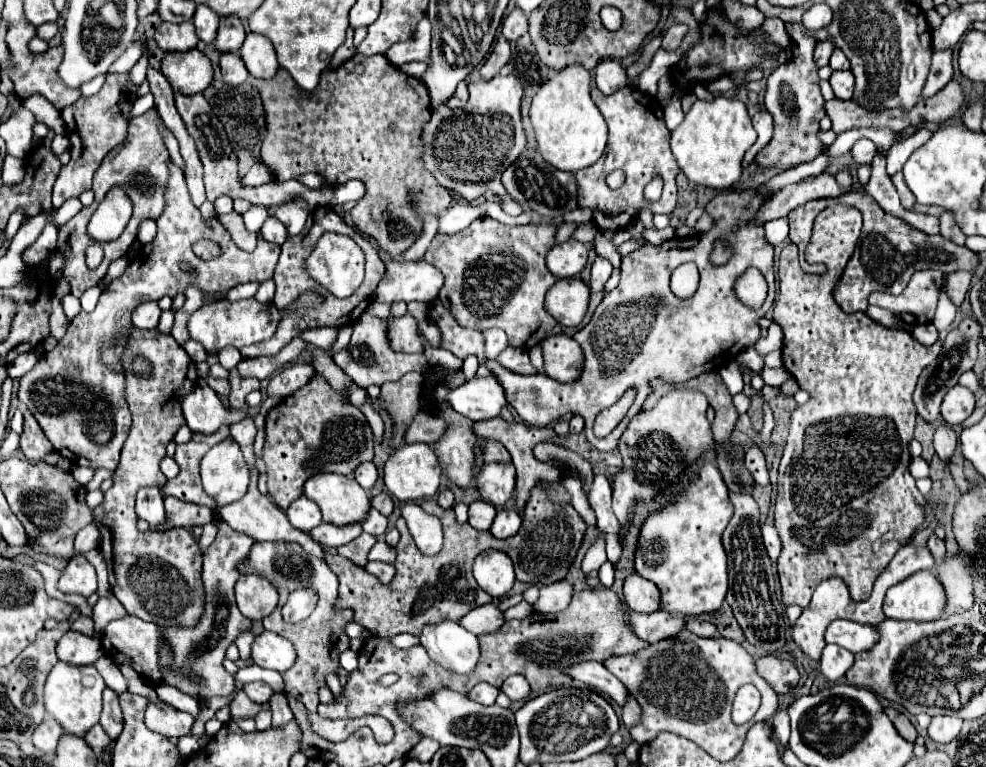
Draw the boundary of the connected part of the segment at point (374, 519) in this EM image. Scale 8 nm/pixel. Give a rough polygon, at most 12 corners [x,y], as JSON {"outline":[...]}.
{"outline":[[375,508],[363,522],[363,532],[381,538],[387,518]]}

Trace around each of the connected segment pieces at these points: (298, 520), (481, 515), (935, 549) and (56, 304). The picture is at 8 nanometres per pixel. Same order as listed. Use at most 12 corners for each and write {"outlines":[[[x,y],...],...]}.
{"outlines":[[[307,496],[287,508],[287,518],[305,534],[323,522]],[[485,500],[469,506],[469,524],[489,530],[497,508]],[[929,538],[927,548],[935,562],[945,560],[945,542]],[[51,294],[51,336],[61,340],[67,330],[67,316],[61,302]]]}

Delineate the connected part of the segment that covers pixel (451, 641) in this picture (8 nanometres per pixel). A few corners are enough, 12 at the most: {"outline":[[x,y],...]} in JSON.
{"outline":[[445,620],[425,626],[421,646],[449,672],[467,676],[479,638]]}

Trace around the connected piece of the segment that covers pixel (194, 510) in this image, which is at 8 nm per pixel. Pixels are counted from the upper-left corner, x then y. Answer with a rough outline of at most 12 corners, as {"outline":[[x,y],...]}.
{"outline":[[173,496],[165,510],[173,526],[193,528],[213,520],[213,510]]}

